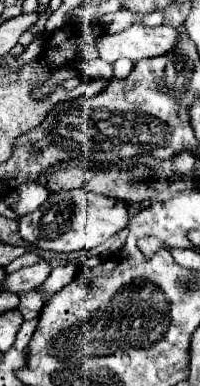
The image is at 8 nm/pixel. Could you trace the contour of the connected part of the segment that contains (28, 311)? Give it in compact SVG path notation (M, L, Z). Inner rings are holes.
M39 289L28 291L20 298L19 313L23 315L23 319L33 319L39 317L41 309L43 309L43 295L39 295Z

